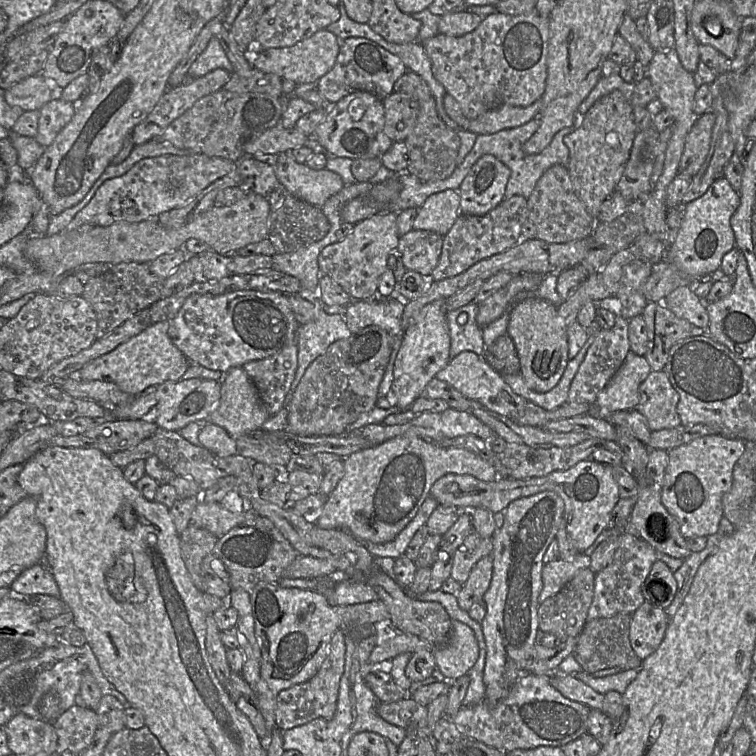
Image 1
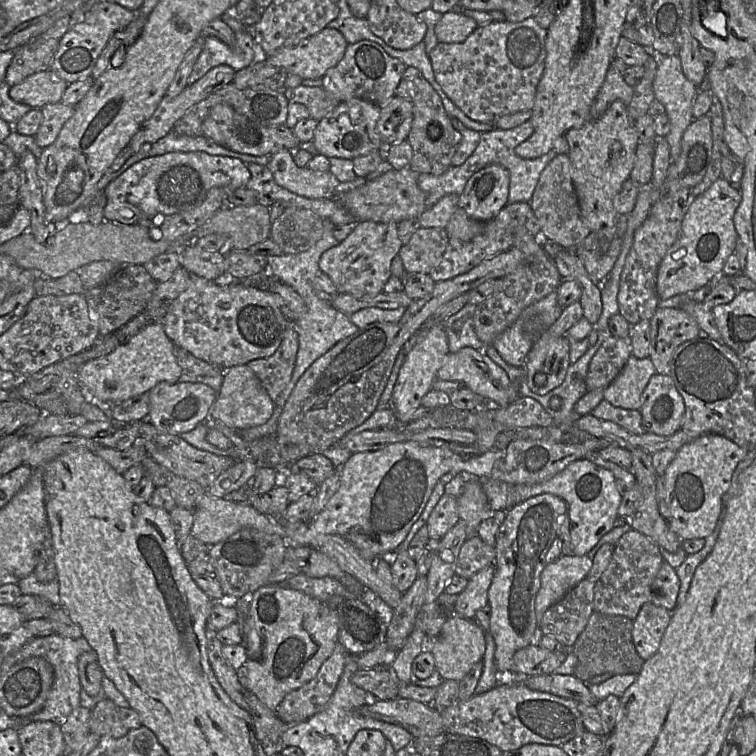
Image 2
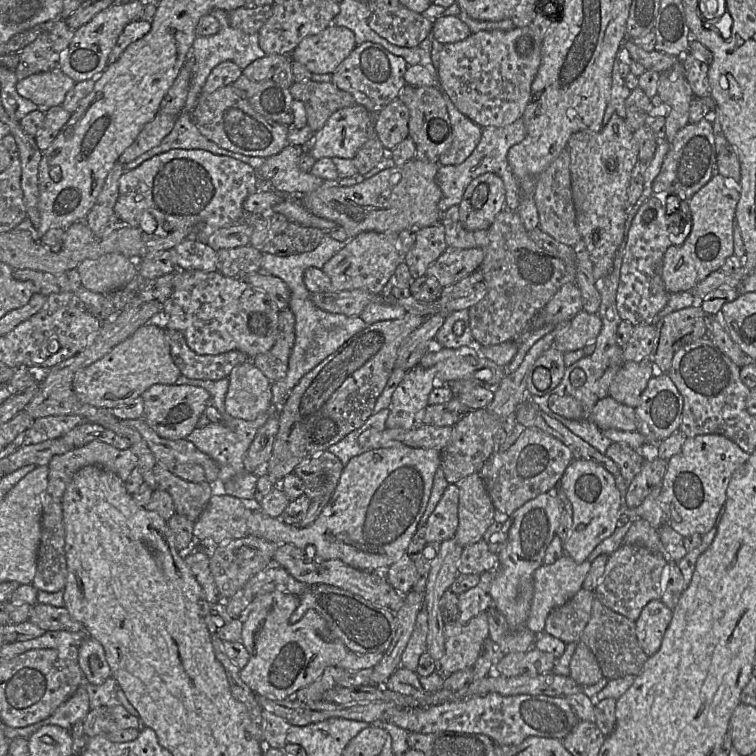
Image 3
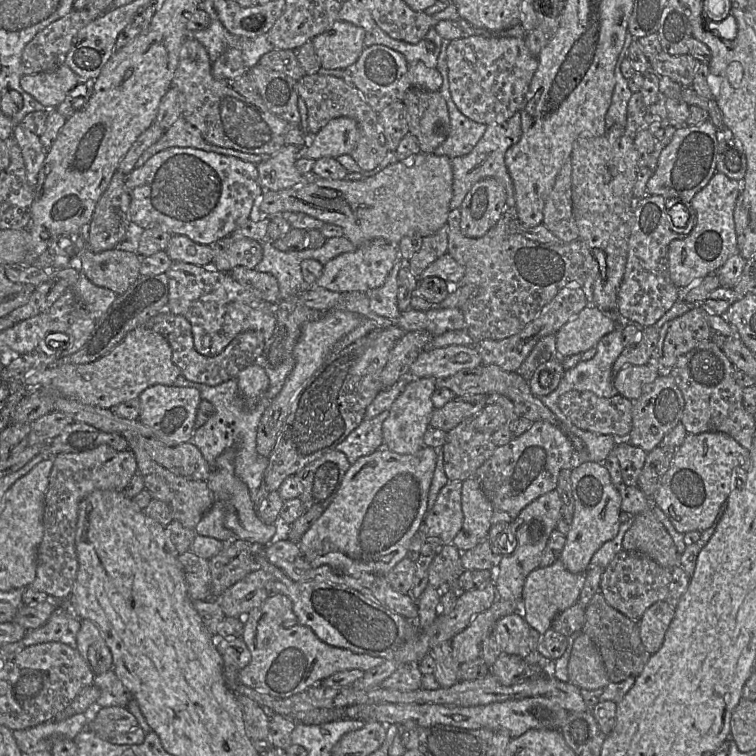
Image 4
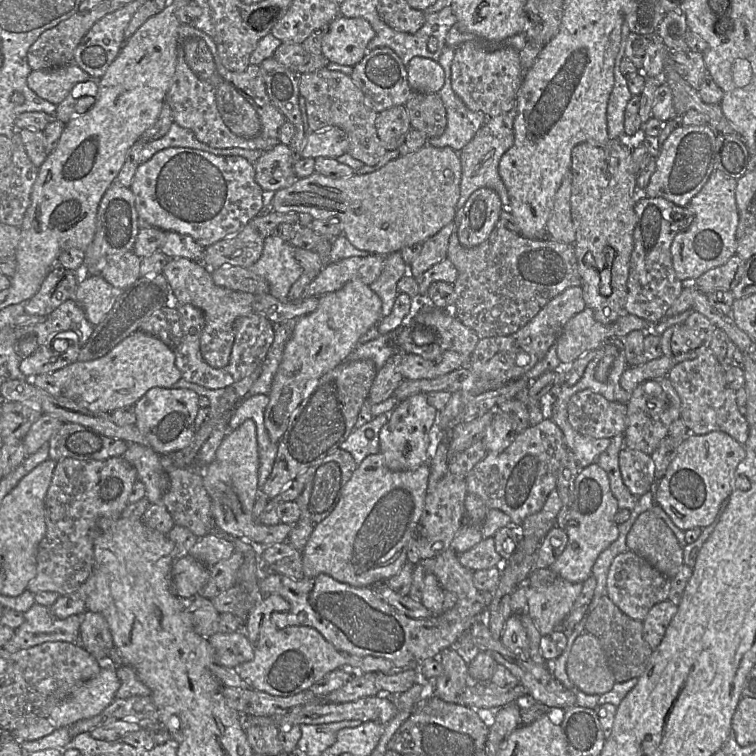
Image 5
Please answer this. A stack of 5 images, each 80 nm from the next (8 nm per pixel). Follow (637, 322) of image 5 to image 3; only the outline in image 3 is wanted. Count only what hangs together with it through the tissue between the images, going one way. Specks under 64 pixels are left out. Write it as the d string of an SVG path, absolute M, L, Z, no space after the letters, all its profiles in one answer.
M581 310L570 320L567 329L555 338L554 346L562 353L584 349L589 341L596 340L601 328L602 320L598 313Z

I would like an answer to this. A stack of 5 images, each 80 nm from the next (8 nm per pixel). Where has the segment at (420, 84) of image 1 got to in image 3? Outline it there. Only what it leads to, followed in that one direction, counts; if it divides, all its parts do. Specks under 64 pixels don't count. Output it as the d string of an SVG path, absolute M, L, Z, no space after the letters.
M405 84L398 94L398 99L409 111L408 137L415 145L415 159L438 163L439 157L450 147L453 139L449 113L439 86Z

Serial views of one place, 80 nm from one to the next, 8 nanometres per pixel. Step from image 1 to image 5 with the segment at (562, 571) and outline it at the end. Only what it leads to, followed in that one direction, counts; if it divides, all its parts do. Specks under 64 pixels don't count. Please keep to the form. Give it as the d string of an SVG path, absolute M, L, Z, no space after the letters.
M535 568L525 584L528 586L526 613L531 617L542 636L561 628L583 587L583 583L572 583L564 580L555 575L549 568Z

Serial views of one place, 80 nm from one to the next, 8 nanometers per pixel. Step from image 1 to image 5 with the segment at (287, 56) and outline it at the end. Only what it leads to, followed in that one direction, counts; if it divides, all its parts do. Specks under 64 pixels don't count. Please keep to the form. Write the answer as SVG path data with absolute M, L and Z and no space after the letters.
M338 15L326 28L322 40L322 54L331 63L355 66L367 53L367 46L375 32L363 18Z

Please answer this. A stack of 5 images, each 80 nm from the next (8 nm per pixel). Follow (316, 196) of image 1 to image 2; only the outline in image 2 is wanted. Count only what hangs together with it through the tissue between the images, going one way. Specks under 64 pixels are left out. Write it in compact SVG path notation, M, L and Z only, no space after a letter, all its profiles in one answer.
M282 149L270 157L267 164L275 182L286 190L309 199L333 198L339 181L330 172L316 172L298 167L293 152Z

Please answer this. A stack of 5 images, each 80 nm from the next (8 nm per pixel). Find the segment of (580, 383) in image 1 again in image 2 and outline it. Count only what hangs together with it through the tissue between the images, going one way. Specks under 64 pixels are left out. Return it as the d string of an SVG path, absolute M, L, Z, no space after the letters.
M611 335L592 357L585 378L587 391L605 389L618 375L631 355L630 337Z

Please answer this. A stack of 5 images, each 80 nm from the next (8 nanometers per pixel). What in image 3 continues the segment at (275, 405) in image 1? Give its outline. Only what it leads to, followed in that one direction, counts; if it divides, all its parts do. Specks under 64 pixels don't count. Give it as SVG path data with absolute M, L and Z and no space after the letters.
M290 307L278 314L278 338L273 347L264 354L251 359L271 384L283 379L288 371L289 357L295 343L295 316Z

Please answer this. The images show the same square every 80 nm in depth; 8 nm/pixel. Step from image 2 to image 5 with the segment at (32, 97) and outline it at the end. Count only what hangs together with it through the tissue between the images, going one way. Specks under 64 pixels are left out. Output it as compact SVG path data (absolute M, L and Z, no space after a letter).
M71 63L58 68L32 71L27 78L29 88L40 98L58 105L79 83L92 77L78 65Z

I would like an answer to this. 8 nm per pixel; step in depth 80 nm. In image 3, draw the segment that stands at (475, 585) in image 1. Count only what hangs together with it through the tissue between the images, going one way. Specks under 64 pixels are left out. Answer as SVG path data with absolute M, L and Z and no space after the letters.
M493 571L483 572L480 574L480 581L477 586L458 594L456 621L465 624L480 613L486 612L492 606L490 588L493 579Z

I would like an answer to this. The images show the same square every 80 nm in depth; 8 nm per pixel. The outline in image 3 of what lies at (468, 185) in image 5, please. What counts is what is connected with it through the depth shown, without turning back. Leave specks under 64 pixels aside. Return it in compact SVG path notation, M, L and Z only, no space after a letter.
M522 118L506 126L482 128L481 140L473 152L459 165L439 165L436 183L442 192L438 203L439 210L444 213L451 206L459 205L463 194L472 180L485 173L495 173L503 181L506 190L505 208L517 210L520 201L519 185L509 166L507 154L509 149L526 137L526 126Z

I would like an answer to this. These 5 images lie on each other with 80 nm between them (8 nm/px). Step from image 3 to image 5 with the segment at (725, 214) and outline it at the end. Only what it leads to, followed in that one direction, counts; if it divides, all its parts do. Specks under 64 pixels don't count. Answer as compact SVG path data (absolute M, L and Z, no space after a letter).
M714 169L702 189L692 197L689 207L695 218L688 228L674 237L670 247L673 268L684 284L695 282L702 274L725 264L736 254L736 230L740 219L736 205L737 181Z

